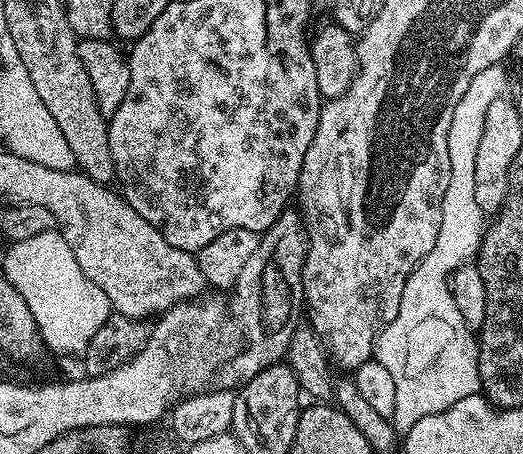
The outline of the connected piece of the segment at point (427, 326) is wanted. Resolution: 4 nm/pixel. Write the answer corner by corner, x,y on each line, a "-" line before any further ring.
502,65
481,68
473,76
473,84
461,96
453,120
449,123
449,188
441,208
441,232
437,244
425,260
407,277
401,308
397,316
375,336
374,361
385,364
393,385
397,387
397,408
393,419
396,431
406,432
423,416
423,398
458,398
480,393
479,344
476,335
465,324
451,295
451,274
478,255
485,233
485,215
477,204
473,189
473,164
481,132
485,132
485,114
507,86

